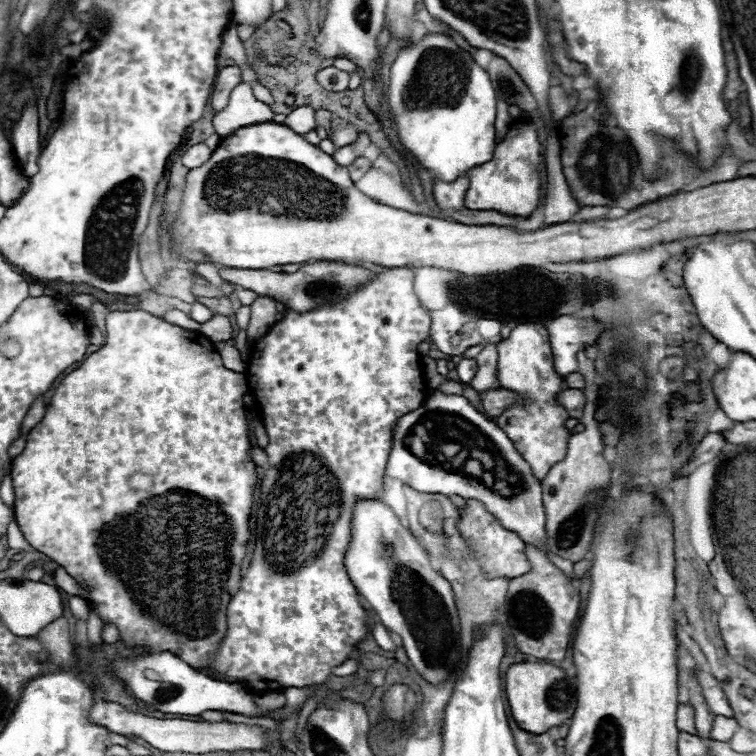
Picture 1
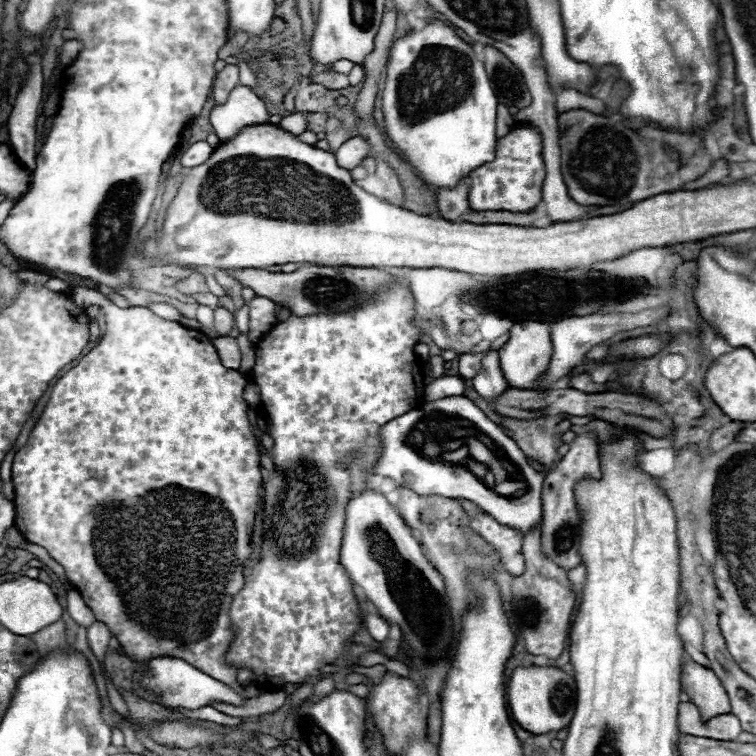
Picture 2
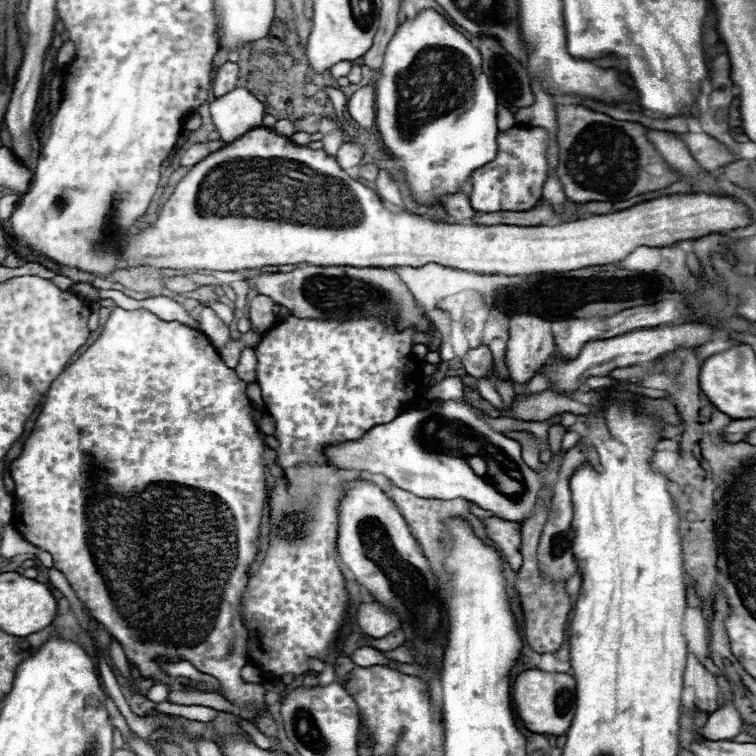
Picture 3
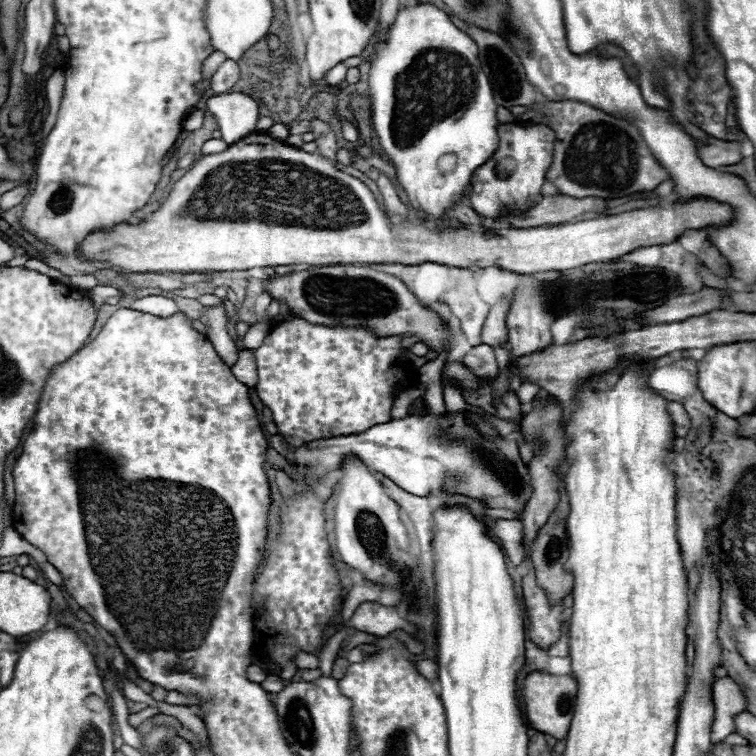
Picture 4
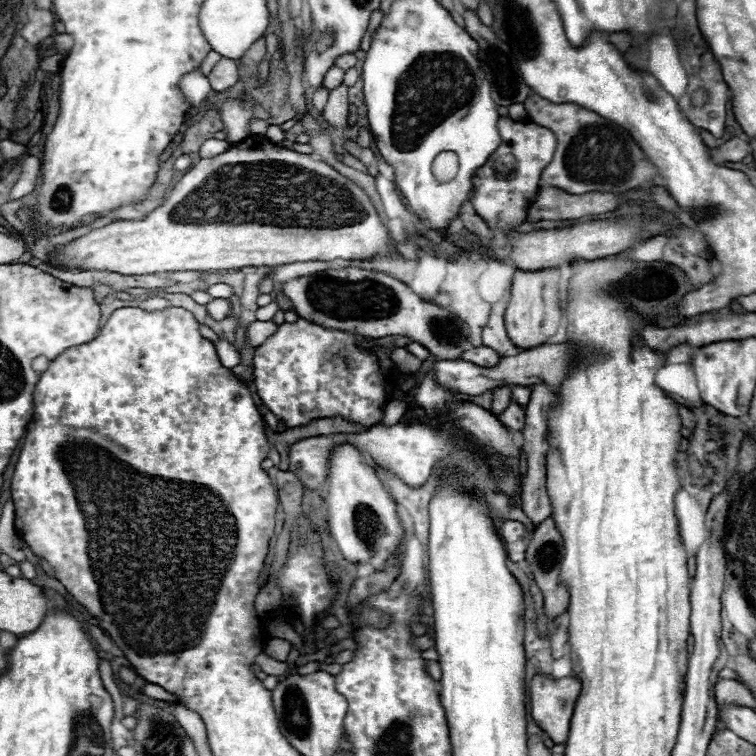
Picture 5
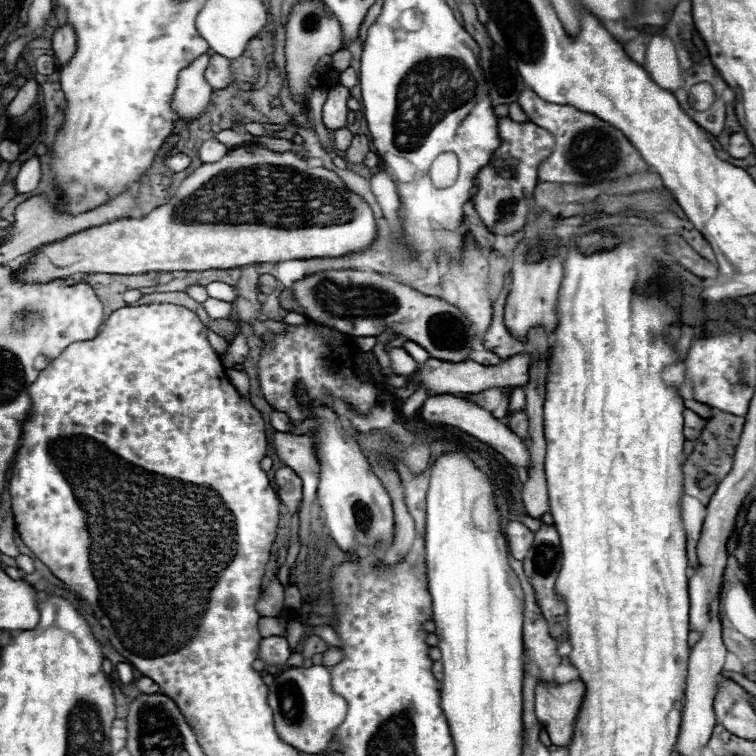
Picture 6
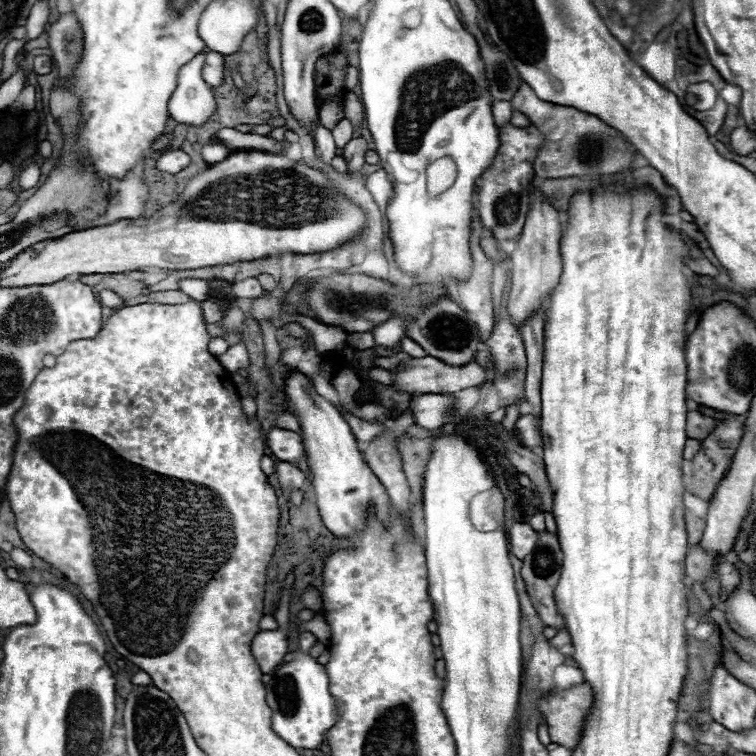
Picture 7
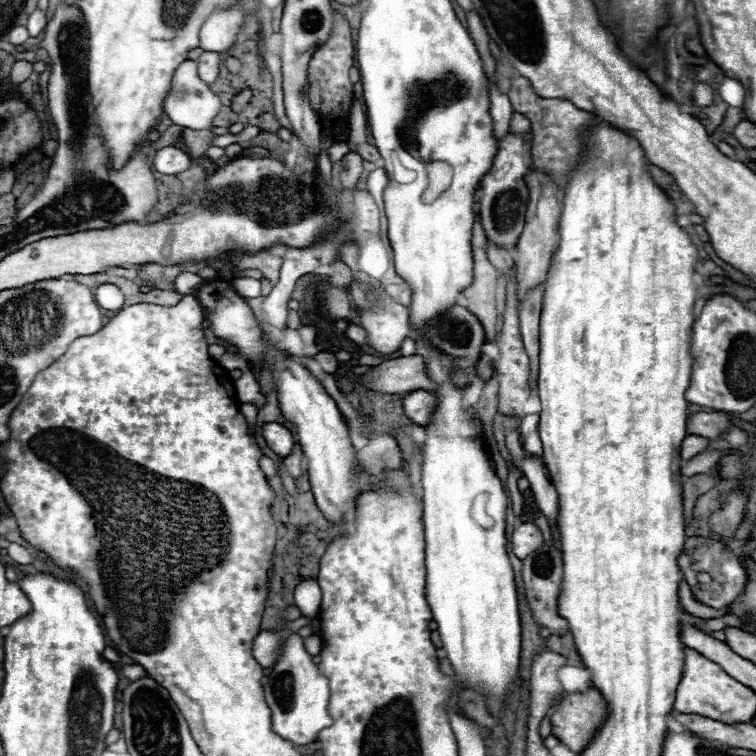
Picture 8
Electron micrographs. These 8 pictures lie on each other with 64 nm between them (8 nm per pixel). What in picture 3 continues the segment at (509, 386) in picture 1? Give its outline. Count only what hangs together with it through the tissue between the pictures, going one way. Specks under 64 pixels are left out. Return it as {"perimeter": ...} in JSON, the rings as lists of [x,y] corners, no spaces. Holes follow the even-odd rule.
{"perimeter":[[[516,312],[510,316],[508,328],[508,346],[506,346],[506,364],[510,370],[510,378],[518,384],[526,384],[538,368],[552,356],[556,344],[550,332],[550,320],[538,316],[536,312]]]}

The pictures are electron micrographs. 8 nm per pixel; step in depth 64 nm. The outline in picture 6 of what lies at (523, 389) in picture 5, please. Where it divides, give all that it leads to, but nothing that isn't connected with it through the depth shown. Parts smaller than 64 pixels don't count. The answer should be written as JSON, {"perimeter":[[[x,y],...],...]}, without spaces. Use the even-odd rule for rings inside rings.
{"perimeter":[[[516,388],[516,390],[514,390],[514,394],[510,396],[508,412],[510,412],[510,414],[516,414],[518,410],[524,410],[524,406],[526,406],[526,394],[524,394],[524,390],[522,390],[522,388]]]}

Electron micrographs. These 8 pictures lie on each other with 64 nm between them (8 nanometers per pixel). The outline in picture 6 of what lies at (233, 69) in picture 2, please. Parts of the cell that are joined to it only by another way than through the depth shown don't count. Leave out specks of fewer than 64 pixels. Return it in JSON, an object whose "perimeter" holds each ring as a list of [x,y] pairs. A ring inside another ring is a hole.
{"perimeter":[[[220,54],[210,56],[210,64],[208,64],[204,76],[206,76],[206,80],[210,82],[210,86],[212,86],[214,90],[226,88],[226,86],[232,84],[234,78],[236,78],[234,72],[232,72],[232,68],[230,68],[230,60],[224,58],[224,56],[220,56]]]}

